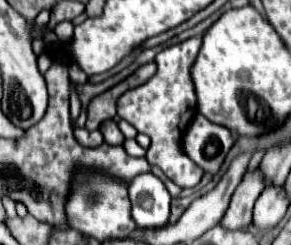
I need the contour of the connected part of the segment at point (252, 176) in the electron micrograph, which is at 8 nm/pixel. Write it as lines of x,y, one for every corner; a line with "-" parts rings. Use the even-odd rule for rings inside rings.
259,167
245,173
243,181
239,183
239,187
231,197
231,205
221,219
221,225
229,229
245,229
251,221
255,199
261,195
263,189
265,189
265,175
259,171

